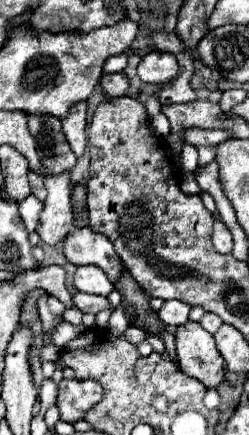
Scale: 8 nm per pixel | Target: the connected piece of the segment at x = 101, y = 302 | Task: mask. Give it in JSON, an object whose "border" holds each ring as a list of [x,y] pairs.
{"border":[[[76,292],[76,296],[72,298],[72,302],[76,304],[76,308],[80,312],[92,312],[98,314],[100,310],[108,308],[108,298],[104,296],[94,296],[94,294],[84,294],[84,292]]]}

